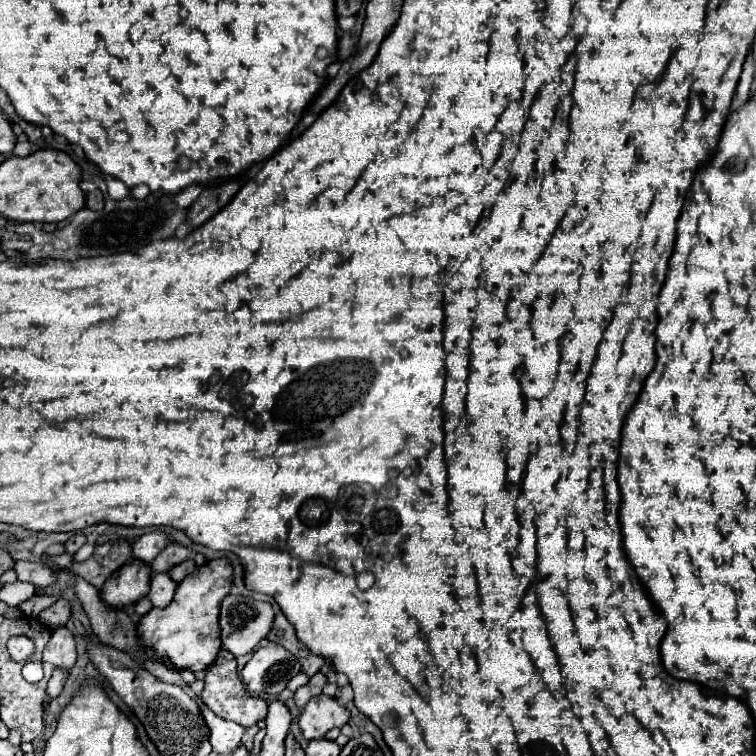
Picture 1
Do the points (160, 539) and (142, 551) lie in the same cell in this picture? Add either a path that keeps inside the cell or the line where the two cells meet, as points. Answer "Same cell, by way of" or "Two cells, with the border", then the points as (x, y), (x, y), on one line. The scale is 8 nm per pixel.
Same cell, by way of (152, 539)

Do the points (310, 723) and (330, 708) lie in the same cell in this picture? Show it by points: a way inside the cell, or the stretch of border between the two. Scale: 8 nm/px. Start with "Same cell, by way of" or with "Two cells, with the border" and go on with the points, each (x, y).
Same cell, by way of (321, 716)

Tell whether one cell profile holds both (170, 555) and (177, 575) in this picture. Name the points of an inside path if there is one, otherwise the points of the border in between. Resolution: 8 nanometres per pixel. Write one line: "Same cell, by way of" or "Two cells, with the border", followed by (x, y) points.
Two cells, with the border (169, 573), (170, 569), (173, 569), (175, 566), (177, 566), (177, 564), (181, 564), (181, 562), (185, 562), (185, 560), (193, 559)

